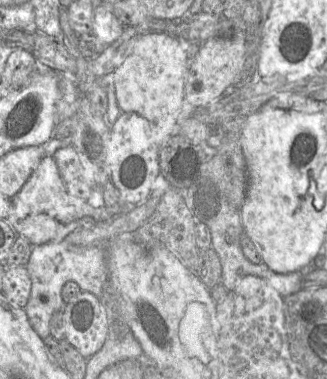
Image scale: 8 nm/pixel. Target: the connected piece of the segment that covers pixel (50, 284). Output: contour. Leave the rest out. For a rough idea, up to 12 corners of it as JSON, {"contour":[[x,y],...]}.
{"contour":[[67,240],[32,248],[24,308],[42,340],[65,304],[67,281],[99,298],[107,242]]}

